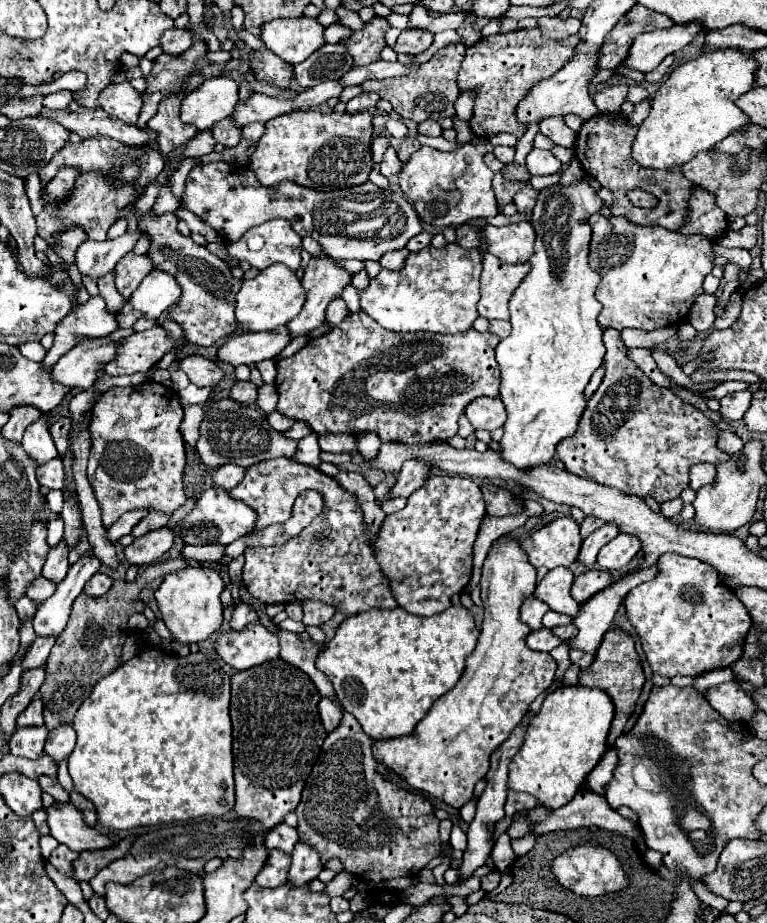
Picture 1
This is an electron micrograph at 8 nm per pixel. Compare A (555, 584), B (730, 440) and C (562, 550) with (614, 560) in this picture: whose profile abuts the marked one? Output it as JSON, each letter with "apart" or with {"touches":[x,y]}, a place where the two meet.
{"A":"apart","B":"apart","C":"apart"}

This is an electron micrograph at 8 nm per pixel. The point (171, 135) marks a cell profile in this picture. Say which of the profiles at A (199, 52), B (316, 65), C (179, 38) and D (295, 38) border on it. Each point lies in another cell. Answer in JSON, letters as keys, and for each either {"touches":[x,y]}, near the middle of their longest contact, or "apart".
{"A":{"touches":[158,106]},"B":"apart","C":"apart","D":"apart"}

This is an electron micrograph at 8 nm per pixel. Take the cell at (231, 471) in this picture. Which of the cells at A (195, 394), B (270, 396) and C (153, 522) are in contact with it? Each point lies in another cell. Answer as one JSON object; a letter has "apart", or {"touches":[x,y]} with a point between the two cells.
{"A":"apart","B":"apart","C":"apart"}

